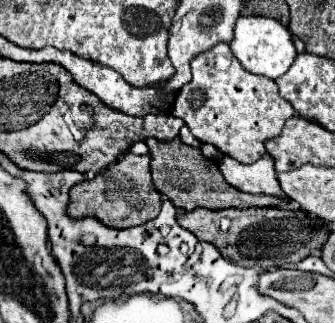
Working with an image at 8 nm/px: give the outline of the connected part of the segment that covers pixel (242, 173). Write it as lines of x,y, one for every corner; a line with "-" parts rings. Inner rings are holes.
270,154
262,156
260,160
256,160
252,164
240,164
234,158
224,156
224,158
220,158
218,168
220,168
224,180
228,180
228,184
238,188
240,192
288,198
288,196
284,196
284,192
278,184
274,162
272,162

